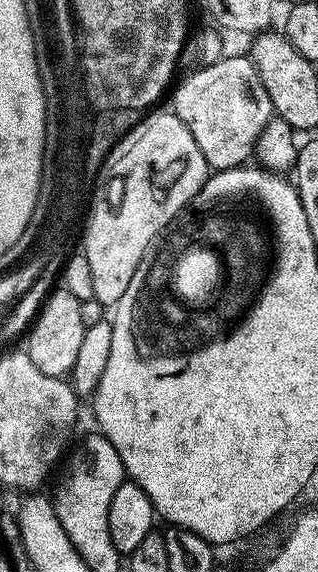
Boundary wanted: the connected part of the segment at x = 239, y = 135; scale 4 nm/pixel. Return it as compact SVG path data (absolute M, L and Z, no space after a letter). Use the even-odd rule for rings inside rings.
M251 56L222 57L212 66L189 72L186 77L171 90L171 112L194 135L194 143L198 143L198 151L202 151L209 170L241 168L247 162L244 160L253 156L256 140L274 117L260 70Z

